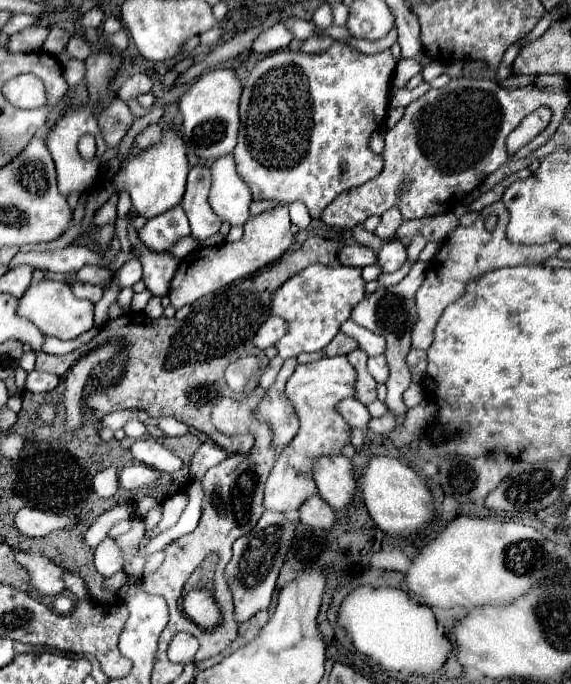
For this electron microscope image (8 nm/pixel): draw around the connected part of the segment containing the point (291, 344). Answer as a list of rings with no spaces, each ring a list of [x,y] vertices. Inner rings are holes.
[[[309,265],[279,287],[277,315],[285,319],[287,333],[277,341],[279,357],[297,357],[303,351],[325,349],[339,333],[339,325],[349,319],[351,309],[365,297],[365,281],[359,267]]]

